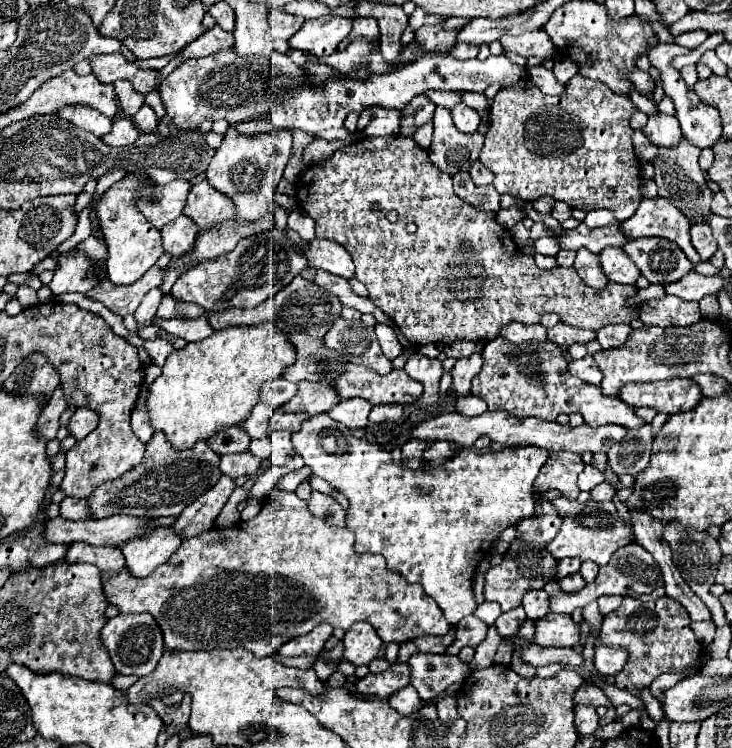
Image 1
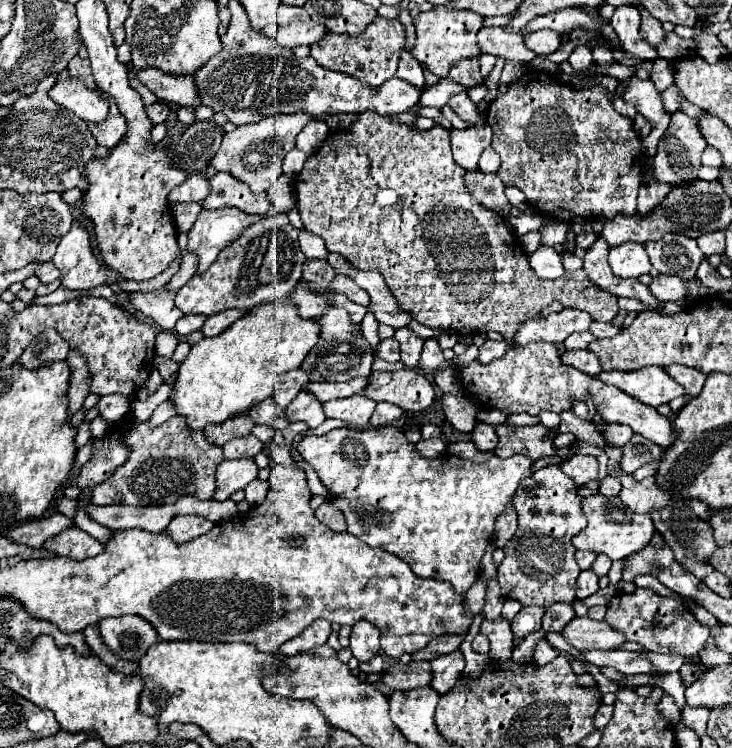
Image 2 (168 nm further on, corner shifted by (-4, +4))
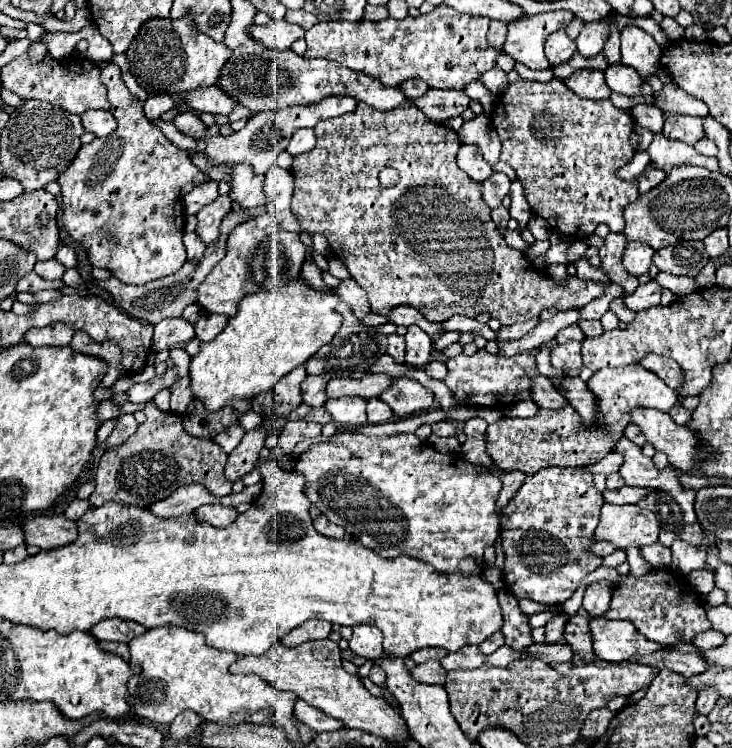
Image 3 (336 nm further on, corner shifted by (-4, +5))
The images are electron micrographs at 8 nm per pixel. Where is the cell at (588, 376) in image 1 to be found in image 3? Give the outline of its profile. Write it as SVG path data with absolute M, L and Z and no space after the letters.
M561 344L551 352L551 364L559 370L581 370L581 344Z

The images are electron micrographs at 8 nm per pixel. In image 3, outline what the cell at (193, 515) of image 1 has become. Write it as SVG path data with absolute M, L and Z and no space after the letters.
M257 428L245 434L241 444L229 454L229 460L225 464L225 478L229 482L241 480L245 474L249 474L255 468L255 462L259 458L259 452L265 442L265 430Z

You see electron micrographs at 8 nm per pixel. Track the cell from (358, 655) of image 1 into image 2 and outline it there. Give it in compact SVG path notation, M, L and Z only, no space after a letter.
M367 621L355 623L349 647L357 661L369 661L371 657L375 657L379 653L379 633L375 625Z

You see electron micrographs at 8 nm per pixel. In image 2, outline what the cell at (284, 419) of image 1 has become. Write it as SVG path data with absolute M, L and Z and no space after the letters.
M301 389L301 393L291 401L291 405L287 407L287 417L289 421L305 421L311 429L319 427L325 421L323 405L315 397L311 397L307 389Z

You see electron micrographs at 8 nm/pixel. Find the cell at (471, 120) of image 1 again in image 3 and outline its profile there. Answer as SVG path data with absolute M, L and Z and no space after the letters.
M427 90L425 96L413 100L413 104L433 122L445 122L447 118L461 116L469 102L471 98L459 90Z

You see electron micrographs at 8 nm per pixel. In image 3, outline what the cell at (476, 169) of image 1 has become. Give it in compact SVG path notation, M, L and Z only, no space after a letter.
M487 112L479 114L471 122L465 122L457 131L462 144L477 144L483 152L483 158L487 164L495 166L499 162L501 154L501 140L493 128L491 116Z

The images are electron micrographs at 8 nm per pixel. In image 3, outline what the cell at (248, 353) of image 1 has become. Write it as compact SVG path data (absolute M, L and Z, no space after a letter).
M301 278L277 290L245 296L239 312L229 318L227 328L211 342L201 342L201 350L191 358L189 378L195 400L201 400L205 410L217 412L229 400L251 400L273 390L275 382L293 368L305 364L323 344L329 344L341 326L341 316L335 312L337 294L321 294L303 284Z

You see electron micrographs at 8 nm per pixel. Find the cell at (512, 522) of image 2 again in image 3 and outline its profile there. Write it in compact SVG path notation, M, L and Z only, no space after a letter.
M511 470L511 472L507 472L507 474L503 474L503 488L501 488L501 492L499 492L499 498L497 498L497 514L499 514L499 518L505 518L505 514L503 514L503 508L509 504L509 500L515 496L515 492L523 486L523 482L525 482L525 478L527 478L527 474L523 474L523 472L519 472L519 470Z

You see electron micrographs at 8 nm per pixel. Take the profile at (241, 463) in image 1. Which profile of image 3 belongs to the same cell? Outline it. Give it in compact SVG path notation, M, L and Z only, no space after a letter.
M237 426L237 428L229 428L229 432L221 432L221 436L215 436L213 440L215 440L227 454L231 454L231 452L237 448L237 444L241 442L243 436L245 436L245 430L243 430L241 426Z

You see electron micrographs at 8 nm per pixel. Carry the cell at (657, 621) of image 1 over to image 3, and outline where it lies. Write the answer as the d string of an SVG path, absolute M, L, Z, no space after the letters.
M651 570L641 578L627 576L623 584L615 586L611 606L609 612L605 612L605 618L629 620L643 636L647 636L651 642L661 642L663 646L691 642L693 636L711 628L711 622L707 620L705 610L695 598L689 584L675 578L669 570Z

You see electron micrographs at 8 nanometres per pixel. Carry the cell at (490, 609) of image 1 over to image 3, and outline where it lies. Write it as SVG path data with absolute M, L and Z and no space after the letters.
M525 598L519 600L519 608L521 608L527 616L531 616L531 614L535 614L535 612L541 612L541 610L557 610L557 608L545 608L545 606L541 606L541 604L533 602L533 600L525 600Z

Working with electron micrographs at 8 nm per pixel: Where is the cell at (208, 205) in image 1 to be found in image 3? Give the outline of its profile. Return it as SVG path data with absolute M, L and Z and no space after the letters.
M237 164L231 170L231 182L229 182L229 198L231 202L237 202L243 208L253 208L267 204L267 198L263 194L263 176L253 176L251 168L245 164Z

